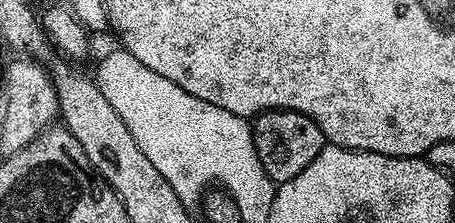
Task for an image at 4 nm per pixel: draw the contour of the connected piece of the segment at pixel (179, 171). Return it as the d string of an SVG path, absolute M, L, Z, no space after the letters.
M115 47L111 53L106 53L98 61L96 80L104 99L112 103L112 111L124 119L124 127L132 131L132 139L136 139L136 147L148 155L148 163L168 179L172 191L188 207L194 207L203 200L204 194L211 188L206 182L210 177L210 129L226 129L226 121L238 121L240 115L232 115L232 111L224 111L224 107L216 107L204 99L196 99L196 95L188 95L184 87L176 87L172 79L164 79L164 75L156 75L149 67L144 67L136 55L127 49Z

